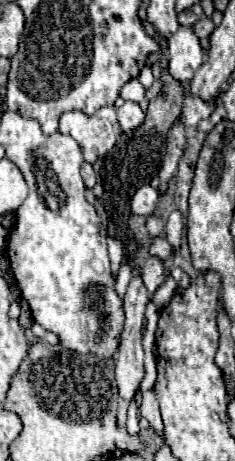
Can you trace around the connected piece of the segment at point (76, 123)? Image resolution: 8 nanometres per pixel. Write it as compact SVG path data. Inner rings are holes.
M104 106L96 114L86 116L84 112L66 112L60 118L60 132L70 134L82 148L84 160L94 164L116 144L120 126L116 120L116 108Z

